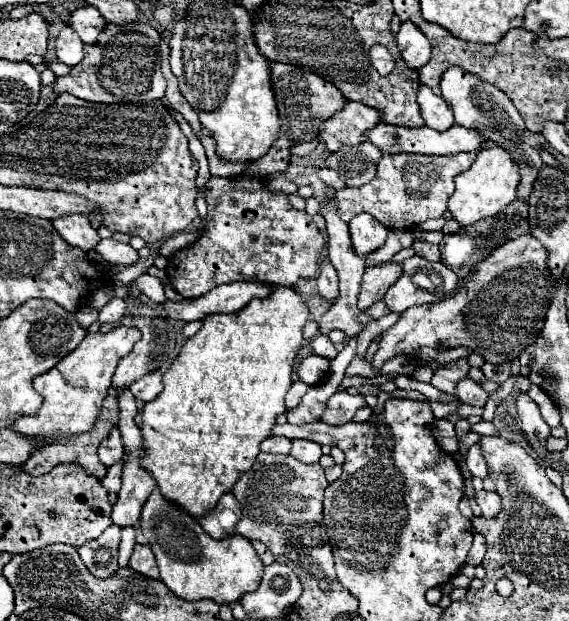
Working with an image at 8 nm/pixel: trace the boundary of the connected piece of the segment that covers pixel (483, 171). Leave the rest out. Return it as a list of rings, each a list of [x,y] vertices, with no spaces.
[[[501,146],[479,150],[471,168],[455,176],[455,192],[449,198],[449,212],[461,226],[469,226],[481,218],[495,216],[517,198],[519,182],[519,164],[511,158],[507,150],[503,150]]]

